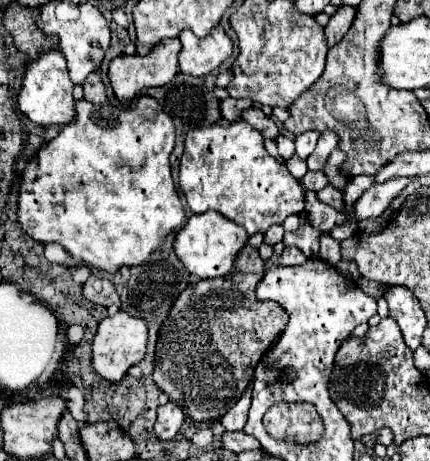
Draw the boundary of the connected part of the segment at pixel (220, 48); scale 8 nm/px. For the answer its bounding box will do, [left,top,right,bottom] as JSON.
[179,26,233,76]

